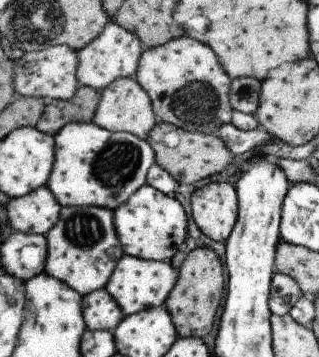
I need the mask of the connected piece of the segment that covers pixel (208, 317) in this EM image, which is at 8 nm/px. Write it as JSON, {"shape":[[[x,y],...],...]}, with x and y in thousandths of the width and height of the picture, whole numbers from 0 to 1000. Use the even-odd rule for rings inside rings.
{"shape":[[[608,695],[571,728],[527,832],[514,840],[514,860],[533,880],[549,930],[564,947],[630,947],[665,922],[665,899],[677,866],[696,843],[702,810],[702,770],[696,739],[683,717],[658,695]]]}

